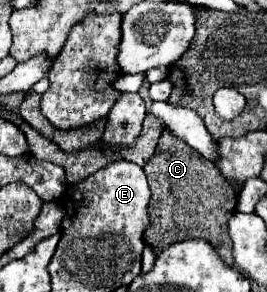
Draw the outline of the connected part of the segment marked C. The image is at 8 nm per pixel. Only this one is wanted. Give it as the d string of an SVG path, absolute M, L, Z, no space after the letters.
M163 129L155 155L143 167L147 173L151 201L149 217L151 225L145 231L145 243L161 253L165 247L185 241L185 239L205 239L209 241L225 265L233 267L231 239L227 235L227 223L237 207L237 195L229 183L221 177L217 167L205 159L199 151L189 147L185 141L177 139L173 133Z

